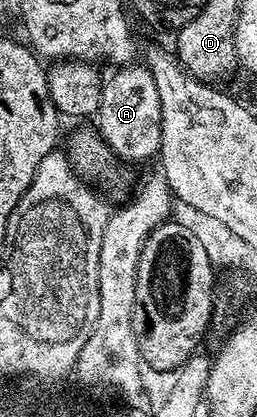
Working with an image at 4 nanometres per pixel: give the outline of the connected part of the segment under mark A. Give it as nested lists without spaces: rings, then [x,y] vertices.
[[[120,65],[115,68],[112,76],[103,80],[101,103],[98,112],[98,130],[108,142],[112,152],[125,164],[140,163],[157,154],[162,141],[162,101],[159,100],[158,85],[154,83],[152,71],[146,65]]]

